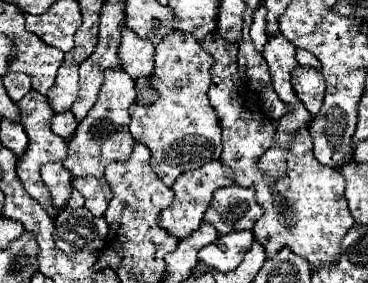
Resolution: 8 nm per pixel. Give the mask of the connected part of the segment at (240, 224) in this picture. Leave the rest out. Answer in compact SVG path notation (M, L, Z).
M230 185L214 193L214 199L204 215L204 221L214 225L220 235L252 229L262 217L262 207L258 207L254 189Z

